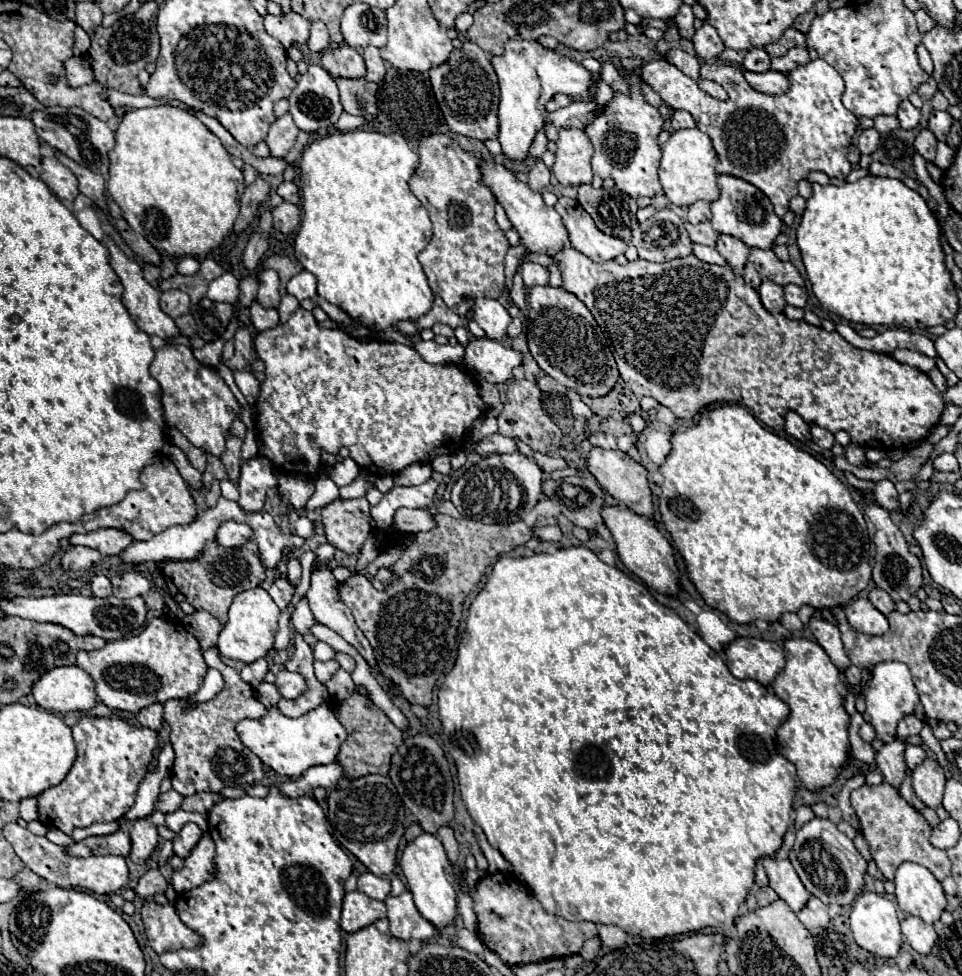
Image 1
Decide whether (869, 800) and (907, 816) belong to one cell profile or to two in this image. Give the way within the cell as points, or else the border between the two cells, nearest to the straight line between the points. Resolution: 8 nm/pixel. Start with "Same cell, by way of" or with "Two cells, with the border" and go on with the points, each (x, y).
Same cell, by way of (906, 813)

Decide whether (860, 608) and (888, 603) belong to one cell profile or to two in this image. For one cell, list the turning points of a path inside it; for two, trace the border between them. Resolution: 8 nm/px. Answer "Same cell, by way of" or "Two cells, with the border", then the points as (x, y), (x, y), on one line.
Two cells, with the border (865, 595), (882, 614), (888, 617)

